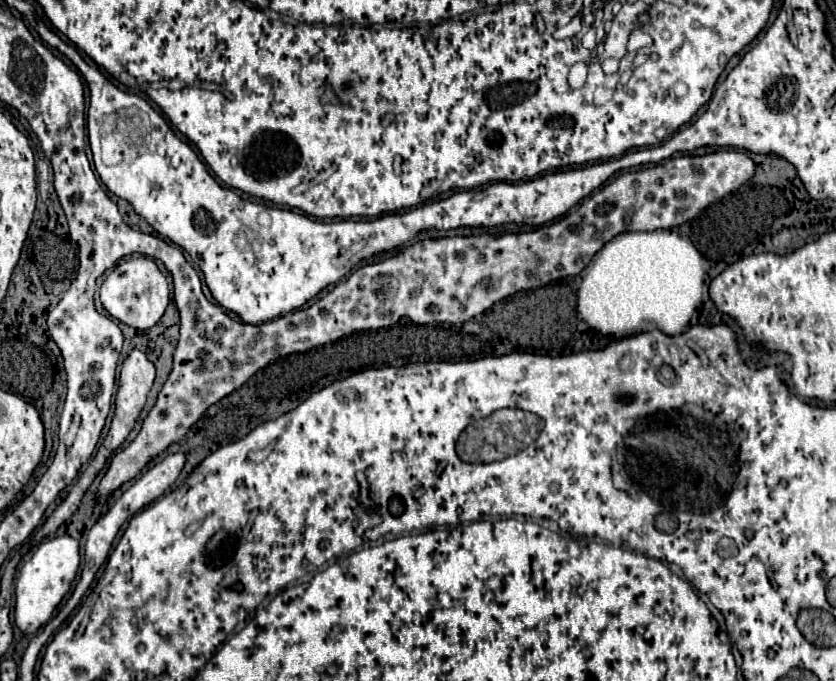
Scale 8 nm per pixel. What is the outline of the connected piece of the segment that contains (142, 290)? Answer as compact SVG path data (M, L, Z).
M148 257L120 261L100 287L100 301L102 301L102 307L110 313L110 317L138 331L146 331L160 321L160 317L164 315L170 303L168 281L156 267L156 263Z

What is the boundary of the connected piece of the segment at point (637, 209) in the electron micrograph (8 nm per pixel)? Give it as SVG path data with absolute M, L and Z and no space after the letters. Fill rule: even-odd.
M720 149L706 155L682 155L672 157L664 161L662 165L654 165L640 171L630 171L618 175L612 183L606 187L594 191L588 195L578 207L574 207L570 213L560 217L558 221L532 229L522 233L478 233L478 235L456 235L456 237L440 237L440 239L422 239L414 245L394 251L390 257L366 263L358 267L346 281L338 281L336 287L326 293L316 303L286 313L282 317L276 317L272 321L260 323L260 325L248 325L242 321L232 319L220 305L210 303L200 285L200 277L194 271L194 267L186 261L182 251L170 243L166 243L160 237L150 235L150 257L160 259L164 267L172 273L174 279L174 301L180 311L180 339L174 353L174 367L168 375L162 391L158 393L158 401L152 407L152 411L146 417L146 423L141 428L136 439L126 447L116 451L112 457L112 463L108 471L104 473L96 499L106 501L114 491L124 483L132 481L136 475L144 471L144 467L158 457L162 451L166 451L172 443L178 443L184 439L184 435L196 425L196 421L204 415L204 411L218 403L222 397L230 395L234 389L244 385L256 371L264 369L268 363L272 363L278 357L290 355L290 353L304 353L312 347L332 343L344 335L356 333L356 331L376 331L382 327L394 325L398 319L406 317L420 325L432 325L432 323L466 323L476 315L482 315L488 311L494 303L524 291L524 289L536 289L542 285L548 285L554 279L562 279L568 275L578 275L608 243L620 233L626 231L656 231L656 229L670 229L684 225L692 217L696 217L704 207L710 203L722 199L724 195L740 189L748 179L752 179L752 171L756 171L756 163L750 159L748 153L732 149Z

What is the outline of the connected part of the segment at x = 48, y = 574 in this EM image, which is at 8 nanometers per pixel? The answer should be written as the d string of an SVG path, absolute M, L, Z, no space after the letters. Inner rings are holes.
M70 535L51 536L44 539L38 546L32 559L24 563L16 579L16 627L22 633L36 635L38 629L50 621L54 609L60 605L64 595L70 591L72 581L76 577L80 565L80 545Z

